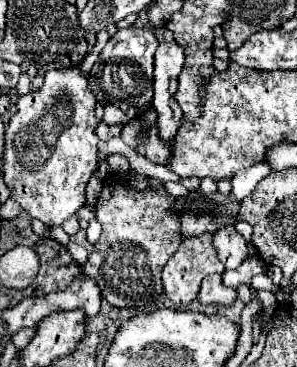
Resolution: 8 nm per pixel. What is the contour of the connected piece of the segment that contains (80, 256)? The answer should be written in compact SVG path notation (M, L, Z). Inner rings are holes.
M70 242L66 247L68 251L70 251L70 254L72 255L74 261L82 266L84 265L84 263L86 263L88 252L84 246Z

